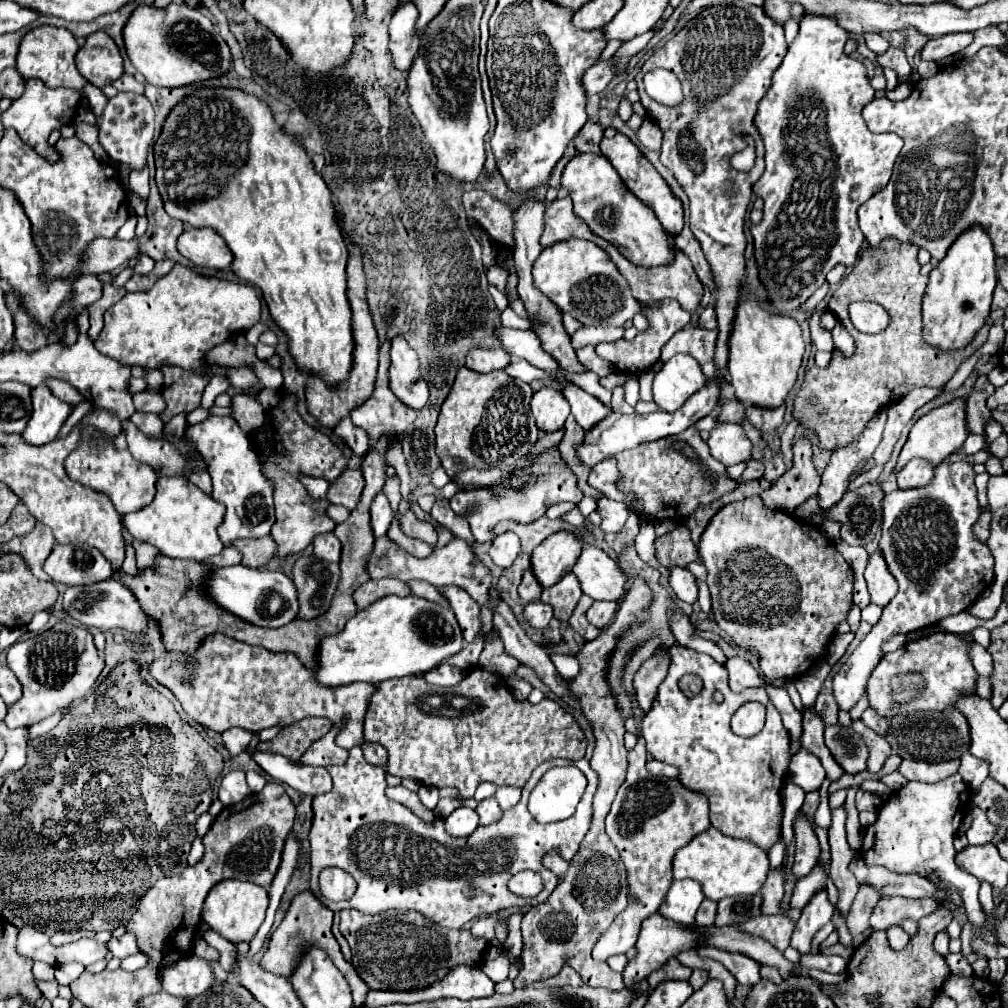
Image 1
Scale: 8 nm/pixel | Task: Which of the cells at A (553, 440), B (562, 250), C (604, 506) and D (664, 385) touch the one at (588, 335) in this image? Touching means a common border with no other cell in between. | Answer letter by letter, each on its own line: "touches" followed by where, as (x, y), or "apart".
A: apart
B: touches (602, 325)
C: apart
D: apart

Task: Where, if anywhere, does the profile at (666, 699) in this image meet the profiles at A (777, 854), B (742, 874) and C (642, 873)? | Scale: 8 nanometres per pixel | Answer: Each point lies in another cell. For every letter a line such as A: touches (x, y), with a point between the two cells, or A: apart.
A: touches (773, 845)
B: touches (739, 839)
C: touches (698, 794)

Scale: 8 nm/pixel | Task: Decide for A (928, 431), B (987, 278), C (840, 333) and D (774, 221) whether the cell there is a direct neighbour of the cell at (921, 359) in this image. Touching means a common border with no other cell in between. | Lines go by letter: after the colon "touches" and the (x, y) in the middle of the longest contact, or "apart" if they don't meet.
A: apart
B: touches (921, 328)
C: touches (851, 337)
D: touches (857, 256)

